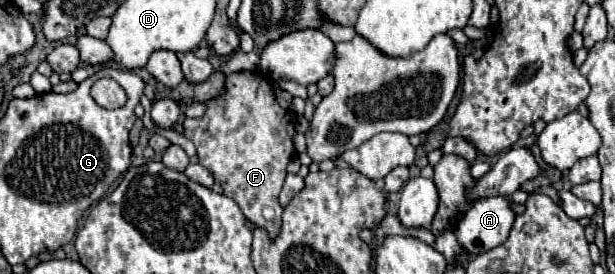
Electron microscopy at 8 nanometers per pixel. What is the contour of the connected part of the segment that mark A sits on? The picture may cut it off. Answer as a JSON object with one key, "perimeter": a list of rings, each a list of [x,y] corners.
{"perimeter":[[[505,196],[477,200],[455,228],[459,244],[469,254],[483,254],[503,244],[515,222],[511,204]]]}

